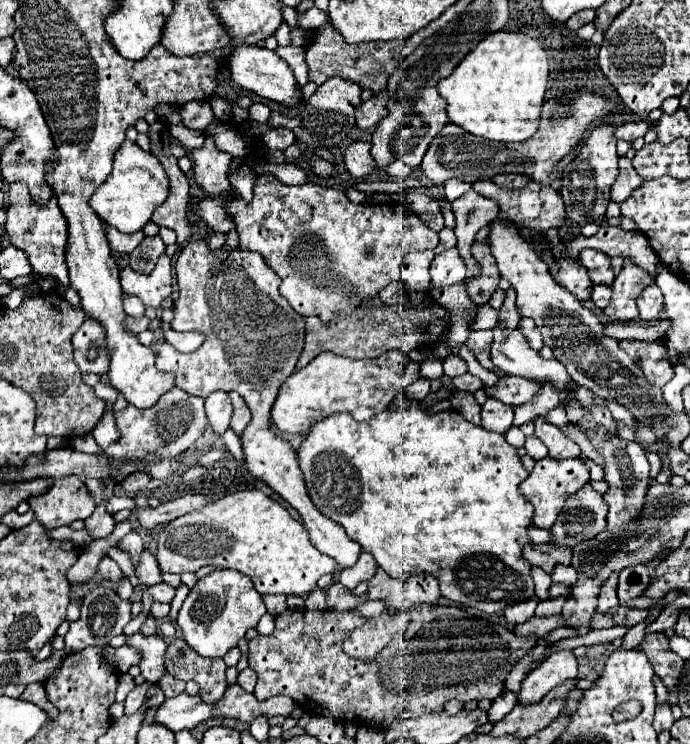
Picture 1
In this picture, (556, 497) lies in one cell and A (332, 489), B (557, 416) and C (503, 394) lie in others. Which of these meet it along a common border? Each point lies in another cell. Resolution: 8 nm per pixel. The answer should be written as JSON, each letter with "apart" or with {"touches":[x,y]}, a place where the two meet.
{"A":{"touches":[526,498]},"B":"apart","C":"apart"}

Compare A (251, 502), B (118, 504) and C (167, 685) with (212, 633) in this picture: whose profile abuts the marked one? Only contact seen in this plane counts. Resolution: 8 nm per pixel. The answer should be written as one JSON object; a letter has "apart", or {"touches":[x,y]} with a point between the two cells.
{"A":{"touches":[242,573]},"B":"apart","C":"apart"}

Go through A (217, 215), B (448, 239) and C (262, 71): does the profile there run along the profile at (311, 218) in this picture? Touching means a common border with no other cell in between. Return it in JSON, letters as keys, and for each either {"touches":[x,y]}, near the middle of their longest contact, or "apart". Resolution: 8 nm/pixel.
{"A":{"touches":[223,208]},"B":{"touches":[438,242]},"C":"apart"}

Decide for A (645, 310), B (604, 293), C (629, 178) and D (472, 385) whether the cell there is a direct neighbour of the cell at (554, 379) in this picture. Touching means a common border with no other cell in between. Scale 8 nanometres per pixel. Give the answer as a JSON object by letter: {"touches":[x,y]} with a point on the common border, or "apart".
{"A":"apart","B":"apart","C":"apart","D":"apart"}

